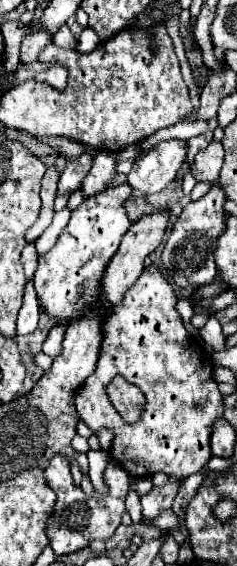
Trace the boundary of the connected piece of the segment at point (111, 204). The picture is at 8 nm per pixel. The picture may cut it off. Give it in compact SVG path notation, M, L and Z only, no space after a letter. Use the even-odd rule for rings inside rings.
M119 185L109 187L93 199L85 199L73 213L67 227L61 231L57 243L39 257L39 267L35 271L35 289L41 305L41 313L51 317L55 325L67 327L75 319L85 317L93 309L101 309L101 279L103 273L119 249L123 235L127 233L131 221L123 209L123 201L131 195L131 187Z

